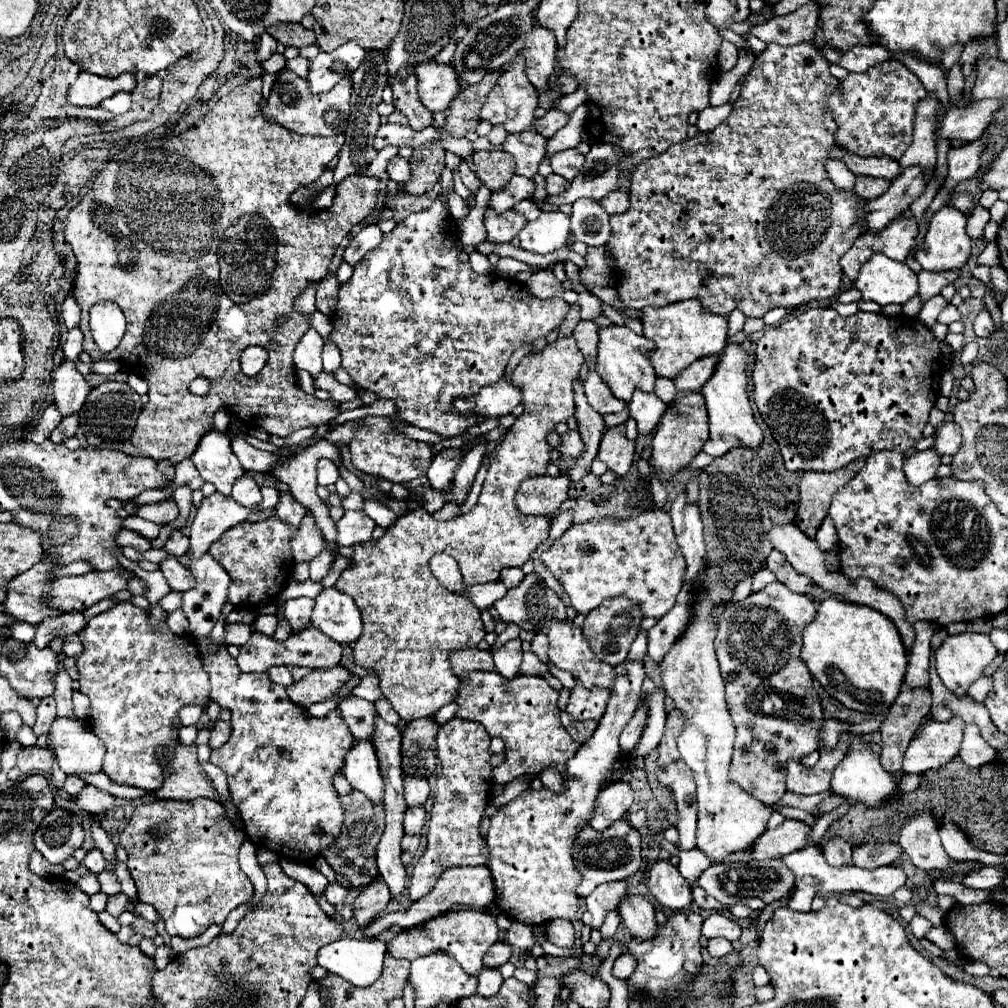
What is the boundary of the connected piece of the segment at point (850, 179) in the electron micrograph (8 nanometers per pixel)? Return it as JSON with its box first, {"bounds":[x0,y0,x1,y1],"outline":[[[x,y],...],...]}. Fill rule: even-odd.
{"bounds":[826,160,854,190],"outline":[[[830,160],[826,164],[826,170],[830,174],[830,180],[836,182],[842,190],[854,190],[854,174],[850,174],[850,168],[842,160]]]}

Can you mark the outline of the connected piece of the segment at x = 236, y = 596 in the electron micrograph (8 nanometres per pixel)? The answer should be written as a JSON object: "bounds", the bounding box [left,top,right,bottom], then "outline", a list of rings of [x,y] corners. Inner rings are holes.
{"bounds":[208,516,298,610],"outline":[[[270,516],[262,522],[236,524],[210,546],[208,552],[224,566],[224,570],[232,578],[232,584],[228,588],[230,604],[258,610],[260,604],[268,604],[278,598],[282,584],[292,578],[294,558],[290,540],[296,536],[296,532],[298,528],[294,528],[292,524],[284,524],[276,516]]]}

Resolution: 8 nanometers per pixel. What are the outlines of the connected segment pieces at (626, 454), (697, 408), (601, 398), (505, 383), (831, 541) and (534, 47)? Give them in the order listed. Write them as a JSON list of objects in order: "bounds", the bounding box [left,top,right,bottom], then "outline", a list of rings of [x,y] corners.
[{"bounds":[598,426,636,476],"outline":[[[614,426],[614,428],[606,428],[602,442],[600,442],[600,450],[598,450],[598,458],[618,476],[624,476],[632,462],[634,462],[634,452],[636,452],[636,442],[626,438],[626,426]]]},{"bounds":[650,392,708,480],"outline":[[[692,392],[674,400],[666,414],[660,420],[656,436],[652,440],[652,460],[650,464],[656,466],[656,474],[660,480],[670,480],[678,470],[686,468],[686,464],[702,450],[704,442],[708,440],[708,414],[704,396],[700,392]]]},{"bounds":[584,366,628,414],"outline":[[[592,366],[588,372],[588,380],[584,384],[586,396],[590,406],[598,412],[598,414],[608,414],[614,408],[616,410],[624,410],[628,404],[616,396],[612,396],[612,392],[608,392],[608,386],[600,380],[600,376],[596,376],[596,368]]]},{"bounds":[456,378,520,420],"outline":[[[500,378],[496,384],[482,388],[472,400],[456,400],[458,414],[474,414],[484,420],[502,418],[520,404],[520,390],[510,382],[510,378]]]},{"bounds":[816,516,838,550],"outline":[[[826,516],[818,534],[816,534],[816,542],[820,544],[822,550],[832,550],[838,544],[838,536],[836,536],[836,528],[832,524],[832,520]]]},{"bounds":[522,22,556,92],"outline":[[[536,22],[534,30],[526,36],[522,54],[526,58],[526,76],[538,92],[552,90],[550,78],[556,74],[556,50],[556,36]]]}]

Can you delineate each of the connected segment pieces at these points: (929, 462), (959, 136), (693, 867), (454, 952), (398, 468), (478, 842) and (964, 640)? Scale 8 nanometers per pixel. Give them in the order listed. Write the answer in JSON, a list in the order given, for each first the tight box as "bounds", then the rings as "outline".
[{"bounds":[904,448,942,484],"outline":[[[934,448],[912,454],[904,464],[904,474],[910,484],[924,484],[932,480],[942,464],[940,454]]]},{"bounds":[936,100,996,142],"outline":[[[996,100],[972,102],[970,106],[952,106],[944,114],[942,126],[936,132],[938,140],[964,140],[974,142],[982,136],[986,126],[990,124],[988,116],[996,112]]]},{"bounds":[678,848,712,882],"outline":[[[694,848],[694,850],[690,850],[690,852],[680,852],[678,858],[680,858],[678,870],[680,870],[680,874],[682,874],[688,882],[694,882],[694,880],[700,876],[700,872],[704,872],[704,870],[712,864],[710,858],[704,856],[698,848]]]},{"bounds":[386,910,498,976],"outline":[[[458,910],[458,912],[448,912],[438,918],[432,918],[422,926],[404,930],[402,934],[394,936],[386,946],[388,946],[388,954],[398,960],[414,960],[430,952],[446,952],[462,966],[466,974],[478,976],[480,970],[484,968],[482,958],[496,940],[498,940],[498,926],[492,916],[480,910]]]},{"bounds":[350,430,434,486],"outline":[[[360,430],[356,434],[356,440],[350,444],[350,454],[352,454],[352,464],[354,468],[374,474],[380,478],[386,478],[394,484],[406,486],[410,480],[416,480],[424,476],[434,460],[434,446],[428,442],[418,442],[408,436],[380,436],[378,432],[372,430]]]},{"bounds":[408,718,490,900],"outline":[[[452,718],[438,732],[438,782],[436,798],[430,812],[428,844],[414,866],[408,896],[420,900],[434,888],[438,876],[450,866],[482,866],[488,860],[484,838],[480,836],[480,820],[490,798],[490,736],[480,722]]]},{"bounds":[936,632,998,696],"outline":[[[964,632],[964,634],[948,636],[942,642],[942,646],[936,650],[936,672],[950,692],[954,692],[956,696],[964,696],[968,692],[968,686],[984,674],[984,668],[988,664],[992,664],[996,654],[998,654],[998,650],[986,634]]]}]

